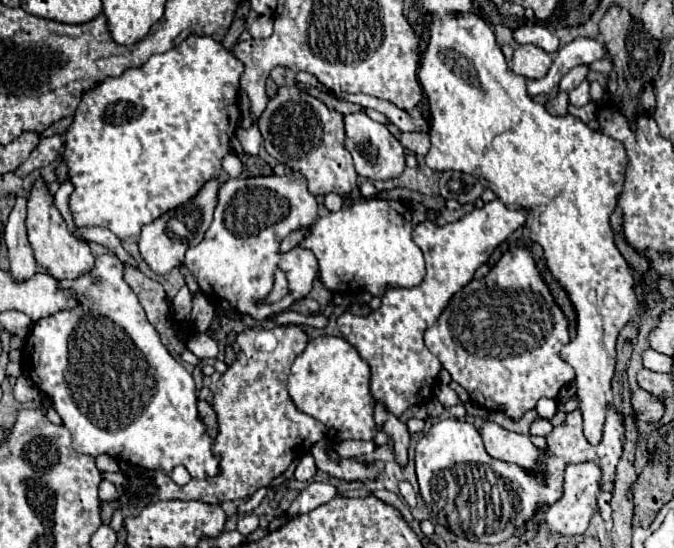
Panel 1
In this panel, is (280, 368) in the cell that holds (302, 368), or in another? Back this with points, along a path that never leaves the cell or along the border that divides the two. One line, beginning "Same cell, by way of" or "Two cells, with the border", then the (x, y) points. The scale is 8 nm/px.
Two cells, with the border (310, 340), (307, 348), (295, 359), (291, 367), (287, 391), (295, 407), (301, 413), (314, 417), (326, 427), (326, 438)

